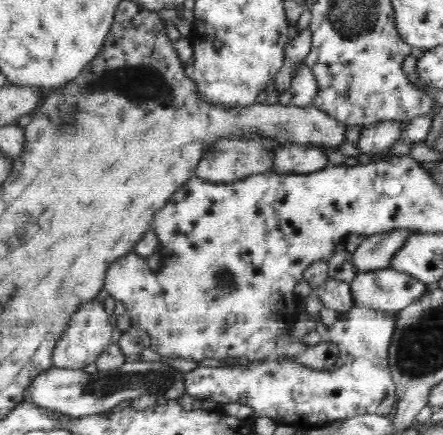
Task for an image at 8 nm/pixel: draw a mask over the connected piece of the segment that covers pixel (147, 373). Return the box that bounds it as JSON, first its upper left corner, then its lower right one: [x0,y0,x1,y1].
[28,361,187,417]

